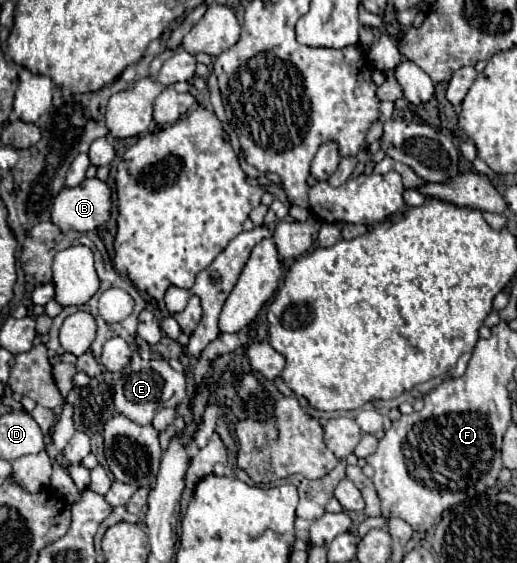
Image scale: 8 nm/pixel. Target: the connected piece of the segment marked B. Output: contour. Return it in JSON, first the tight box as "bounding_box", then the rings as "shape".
{"bounding_box":[51,179,113,233],"shape":[[[85,179],[77,187],[65,187],[55,197],[51,219],[61,231],[87,233],[109,221],[113,209],[111,187],[97,179]]]}

